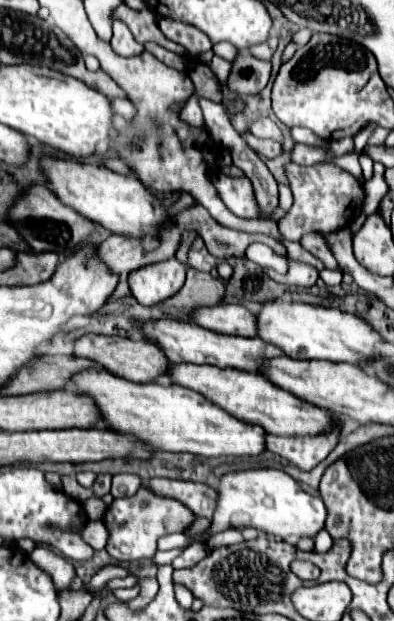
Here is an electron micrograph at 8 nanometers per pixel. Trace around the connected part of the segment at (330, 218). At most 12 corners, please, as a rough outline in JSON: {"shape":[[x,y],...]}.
{"shape":[[334,164],[286,174],[286,240],[328,234],[362,212],[362,184]]}

